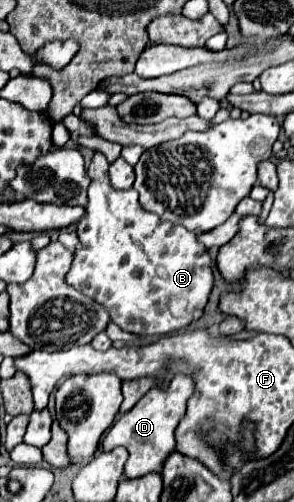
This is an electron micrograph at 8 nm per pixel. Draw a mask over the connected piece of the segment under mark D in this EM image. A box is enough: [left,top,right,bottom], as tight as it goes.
[102,377,194,479]

